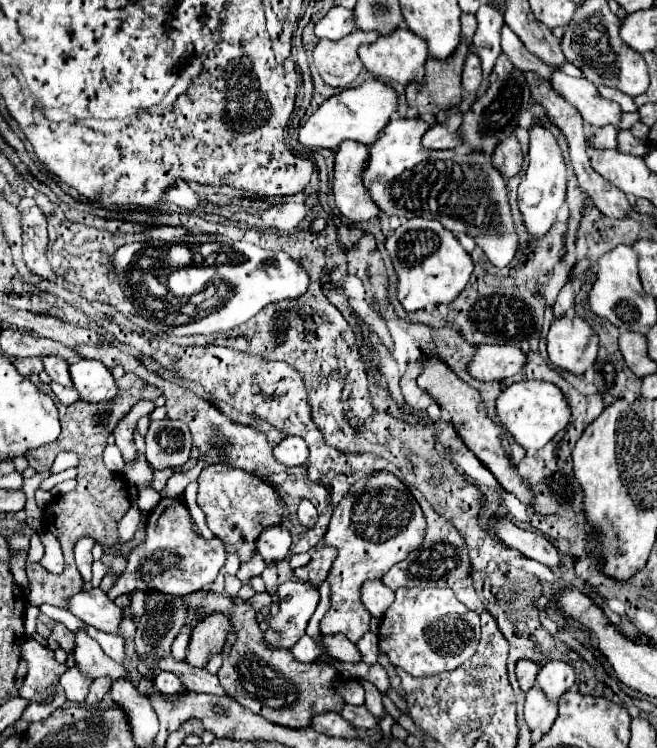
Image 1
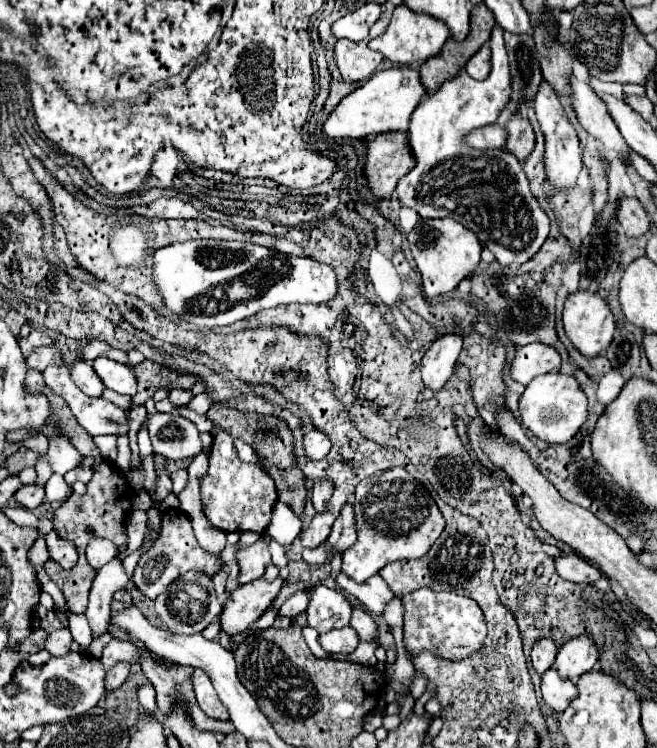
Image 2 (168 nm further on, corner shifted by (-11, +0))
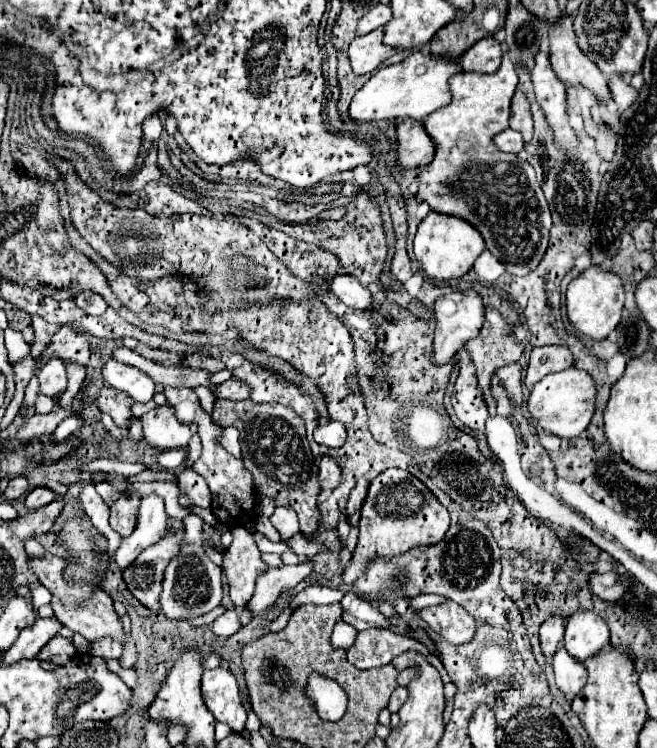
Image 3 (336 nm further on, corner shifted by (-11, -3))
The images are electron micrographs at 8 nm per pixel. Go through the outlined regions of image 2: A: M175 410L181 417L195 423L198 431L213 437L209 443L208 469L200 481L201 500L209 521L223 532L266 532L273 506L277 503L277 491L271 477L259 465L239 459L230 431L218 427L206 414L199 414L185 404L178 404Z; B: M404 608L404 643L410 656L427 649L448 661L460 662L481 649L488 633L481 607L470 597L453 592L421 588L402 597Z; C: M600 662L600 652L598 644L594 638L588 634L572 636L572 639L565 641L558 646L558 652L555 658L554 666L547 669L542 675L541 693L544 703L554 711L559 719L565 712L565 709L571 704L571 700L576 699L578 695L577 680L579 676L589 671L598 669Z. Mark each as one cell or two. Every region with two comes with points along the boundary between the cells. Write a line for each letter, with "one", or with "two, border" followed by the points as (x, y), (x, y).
A: one
B: one
C: two, border (554, 665), (563, 676), (575, 682)

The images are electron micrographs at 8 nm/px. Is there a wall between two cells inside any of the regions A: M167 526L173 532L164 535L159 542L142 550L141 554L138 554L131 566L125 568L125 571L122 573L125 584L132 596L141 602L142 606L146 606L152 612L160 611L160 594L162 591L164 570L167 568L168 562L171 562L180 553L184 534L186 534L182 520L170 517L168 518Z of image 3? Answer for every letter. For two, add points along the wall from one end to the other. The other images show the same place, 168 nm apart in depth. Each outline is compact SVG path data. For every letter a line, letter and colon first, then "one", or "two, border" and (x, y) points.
A: one

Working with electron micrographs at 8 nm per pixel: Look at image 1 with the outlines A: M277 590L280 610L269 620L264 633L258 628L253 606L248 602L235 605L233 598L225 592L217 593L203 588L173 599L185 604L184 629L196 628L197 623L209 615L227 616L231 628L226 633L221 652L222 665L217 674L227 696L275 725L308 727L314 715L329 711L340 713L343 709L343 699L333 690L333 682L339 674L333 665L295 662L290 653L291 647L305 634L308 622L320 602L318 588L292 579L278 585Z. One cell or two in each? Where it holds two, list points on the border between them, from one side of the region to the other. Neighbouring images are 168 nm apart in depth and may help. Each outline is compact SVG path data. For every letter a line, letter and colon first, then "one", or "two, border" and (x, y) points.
A: two, border (263, 633), (260, 641), (267, 647), (289, 650)

